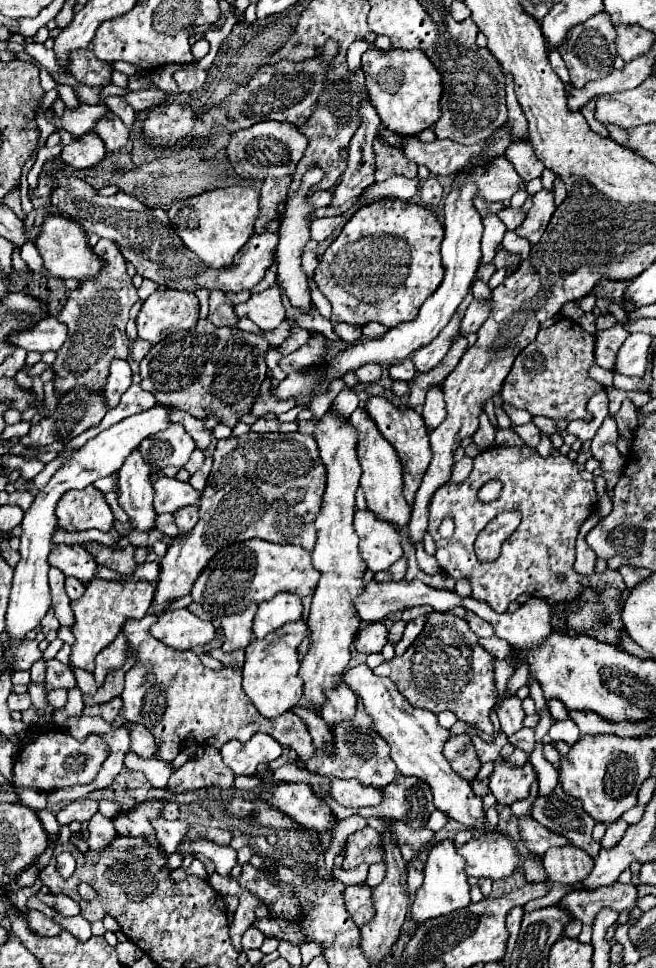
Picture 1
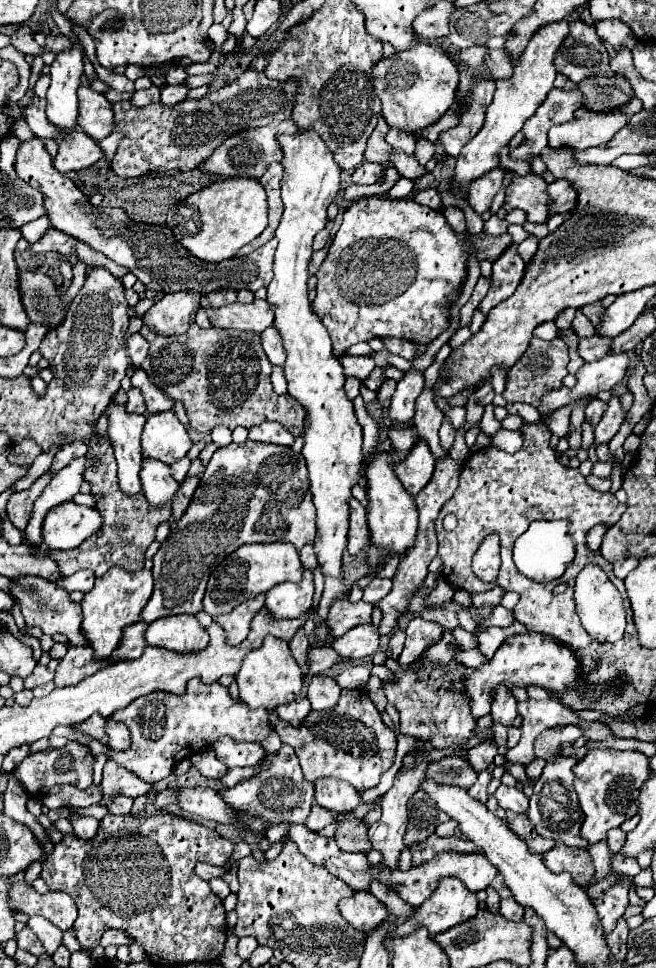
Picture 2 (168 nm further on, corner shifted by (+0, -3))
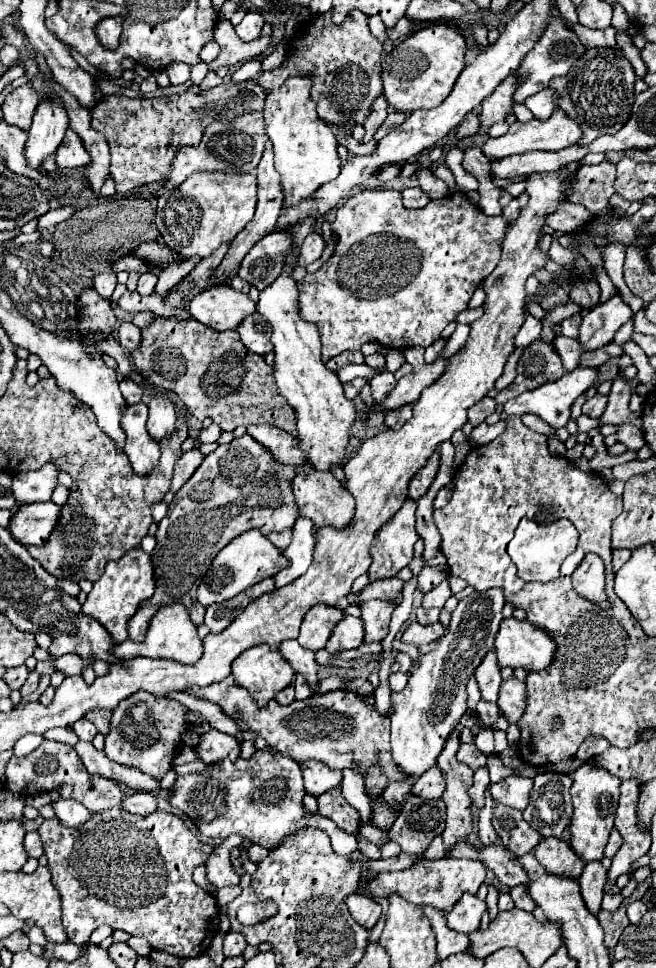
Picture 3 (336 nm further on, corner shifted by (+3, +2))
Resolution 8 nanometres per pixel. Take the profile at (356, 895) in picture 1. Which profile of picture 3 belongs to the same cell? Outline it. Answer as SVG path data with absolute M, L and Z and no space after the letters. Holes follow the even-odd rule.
M360 893L348 895L346 897L346 907L348 907L350 915L366 929L372 929L382 915L382 907L374 899L370 899L366 895L360 895Z

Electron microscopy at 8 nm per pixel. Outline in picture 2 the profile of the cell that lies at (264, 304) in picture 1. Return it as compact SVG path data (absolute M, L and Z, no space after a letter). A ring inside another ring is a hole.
M202 296L200 306L206 310L211 326L215 328L263 332L267 326L273 324L273 310L267 304L267 300L253 300L249 304L233 302L233 304L221 306L221 310L213 310L207 297Z

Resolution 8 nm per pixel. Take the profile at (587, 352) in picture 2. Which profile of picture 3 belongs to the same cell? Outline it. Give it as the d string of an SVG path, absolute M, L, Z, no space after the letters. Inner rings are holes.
M556 337L554 339L554 345L556 345L556 351L562 359L562 365L566 371L572 371L578 367L578 361L584 353L582 345L578 339L568 339L568 337Z

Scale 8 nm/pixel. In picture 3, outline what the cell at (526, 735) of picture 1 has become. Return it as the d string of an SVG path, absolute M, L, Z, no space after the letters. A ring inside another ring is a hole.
M484 699L478 703L476 711L478 711L480 721L482 721L482 725L484 725L484 727L492 727L492 725L498 721L498 717L500 717L500 709L498 709L496 705L492 705L492 703L488 703L488 701L484 701Z

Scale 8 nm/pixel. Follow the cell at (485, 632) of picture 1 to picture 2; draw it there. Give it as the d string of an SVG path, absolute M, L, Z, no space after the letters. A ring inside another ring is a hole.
M439 608L439 610L423 610L423 612L421 612L421 618L423 618L423 620L437 622L437 624L443 626L445 630L453 630L453 628L459 626L459 622L457 622L457 618L455 618L455 612L445 610L445 608Z

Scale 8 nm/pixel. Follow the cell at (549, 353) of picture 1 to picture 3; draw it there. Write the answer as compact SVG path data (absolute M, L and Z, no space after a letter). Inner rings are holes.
M536 339L524 349L522 357L518 359L516 379L496 395L496 403L504 405L508 399L536 389L542 383L556 381L560 375L564 375L564 367L554 345L550 341Z

